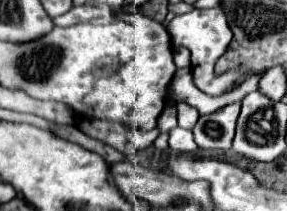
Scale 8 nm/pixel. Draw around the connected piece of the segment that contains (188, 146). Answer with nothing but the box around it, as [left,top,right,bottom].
[169,128,197,152]

